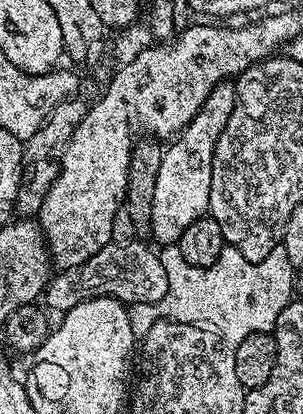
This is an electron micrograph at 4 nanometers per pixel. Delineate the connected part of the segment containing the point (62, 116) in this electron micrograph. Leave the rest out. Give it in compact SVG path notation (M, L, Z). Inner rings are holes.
M65 99L59 105L55 105L52 112L48 114L48 119L43 121L24 141L22 175L16 196L16 213L21 218L28 219L39 214L42 203L46 199L46 191L50 189L54 179L60 173L60 160L64 154L64 148L74 135L74 127L78 127L78 123L82 123L88 110L85 102L76 100Z

